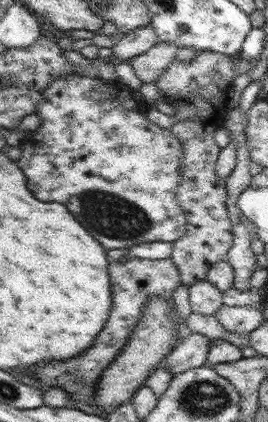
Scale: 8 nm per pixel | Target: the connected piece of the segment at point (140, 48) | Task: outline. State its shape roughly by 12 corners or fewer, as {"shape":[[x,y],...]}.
{"shape":[[150,24],[136,28],[112,47],[114,62],[129,62],[157,42]]}

